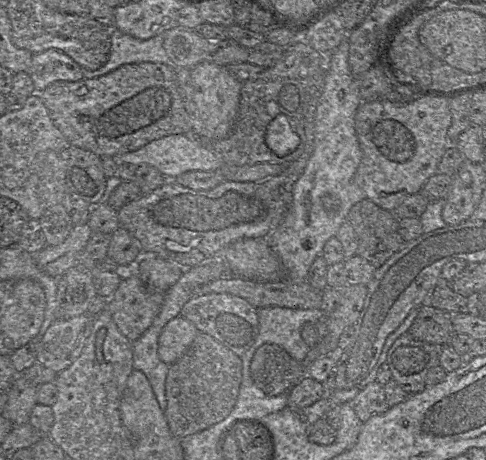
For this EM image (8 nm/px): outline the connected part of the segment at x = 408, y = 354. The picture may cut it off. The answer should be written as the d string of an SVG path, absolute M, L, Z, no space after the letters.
M405 332L389 349L386 364L390 368L392 379L411 395L422 392L426 388L427 373L430 369L440 365L441 351L442 345L417 340Z

